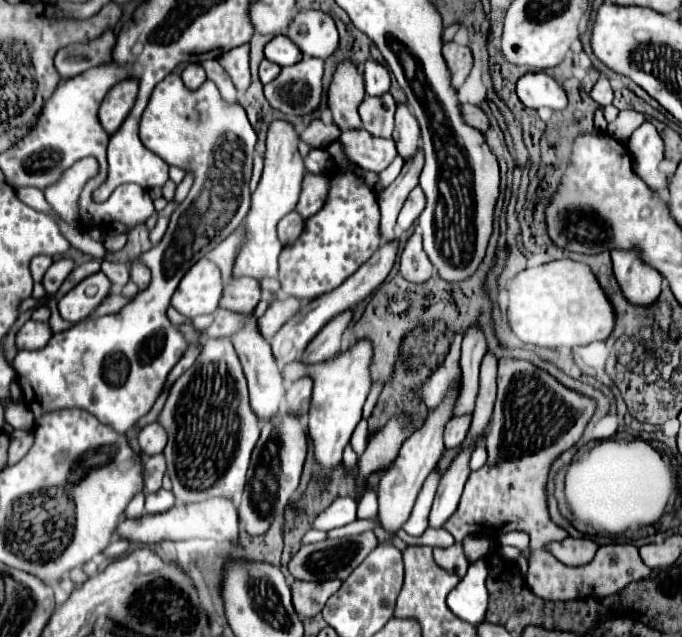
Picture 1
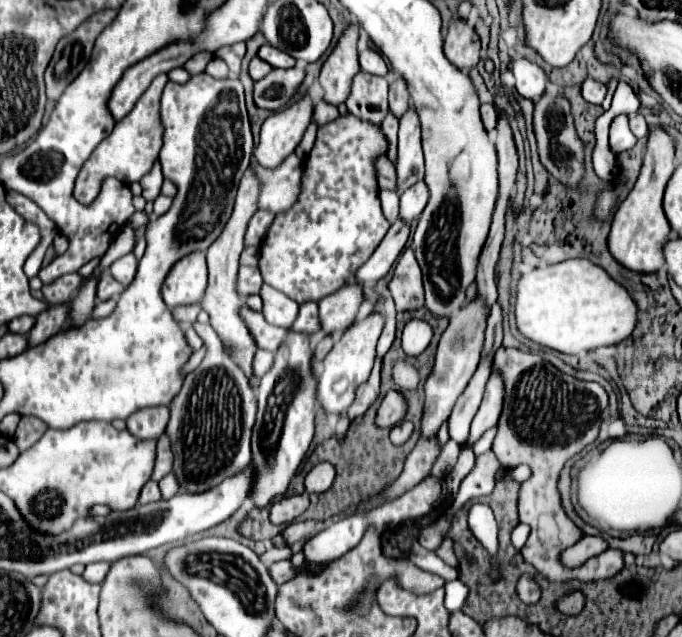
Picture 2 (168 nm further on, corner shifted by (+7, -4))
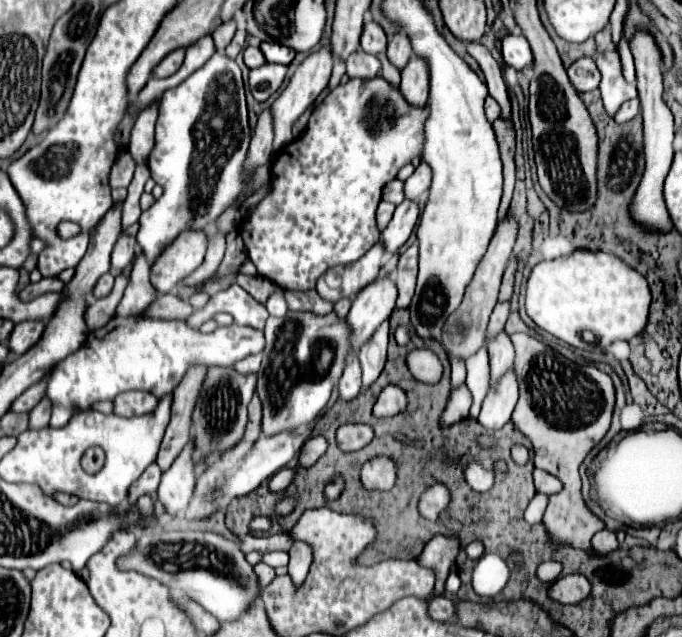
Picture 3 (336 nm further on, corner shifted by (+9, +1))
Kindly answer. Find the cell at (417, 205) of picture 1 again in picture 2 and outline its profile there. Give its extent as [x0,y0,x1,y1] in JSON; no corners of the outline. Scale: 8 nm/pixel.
[400,180,428,222]

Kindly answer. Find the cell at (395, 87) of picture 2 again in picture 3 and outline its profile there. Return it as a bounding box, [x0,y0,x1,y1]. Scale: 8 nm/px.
[388,33,412,71]

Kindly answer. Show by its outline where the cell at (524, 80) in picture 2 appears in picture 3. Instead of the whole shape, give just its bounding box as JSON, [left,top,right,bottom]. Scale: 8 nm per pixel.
[502,35,534,71]

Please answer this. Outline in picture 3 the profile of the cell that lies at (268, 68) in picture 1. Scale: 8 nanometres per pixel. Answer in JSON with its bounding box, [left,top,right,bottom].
[244,45,266,69]

